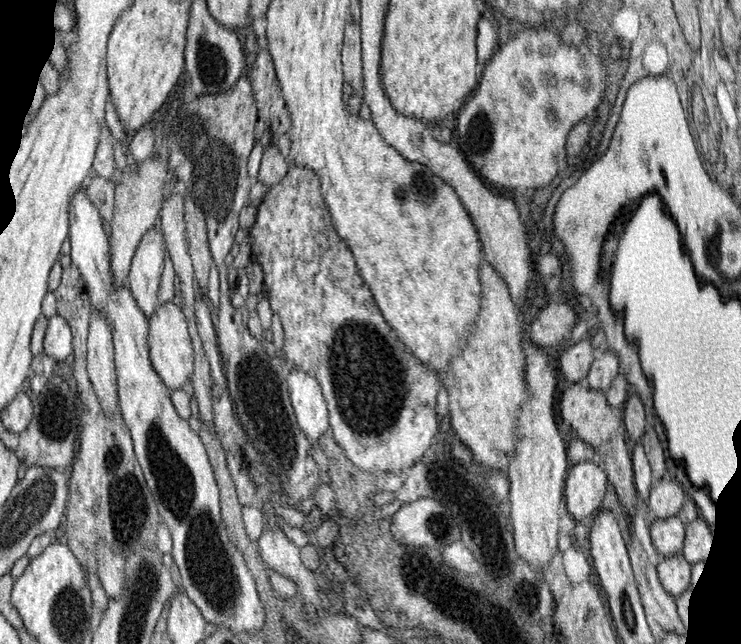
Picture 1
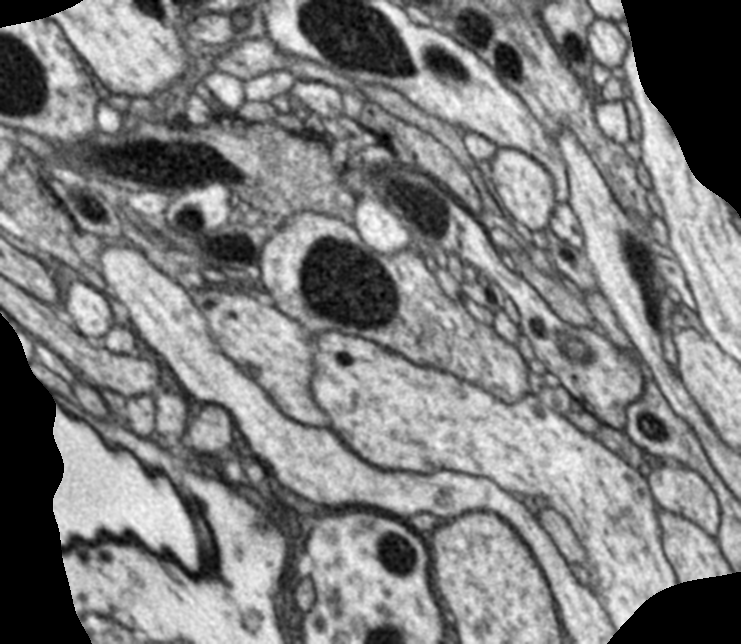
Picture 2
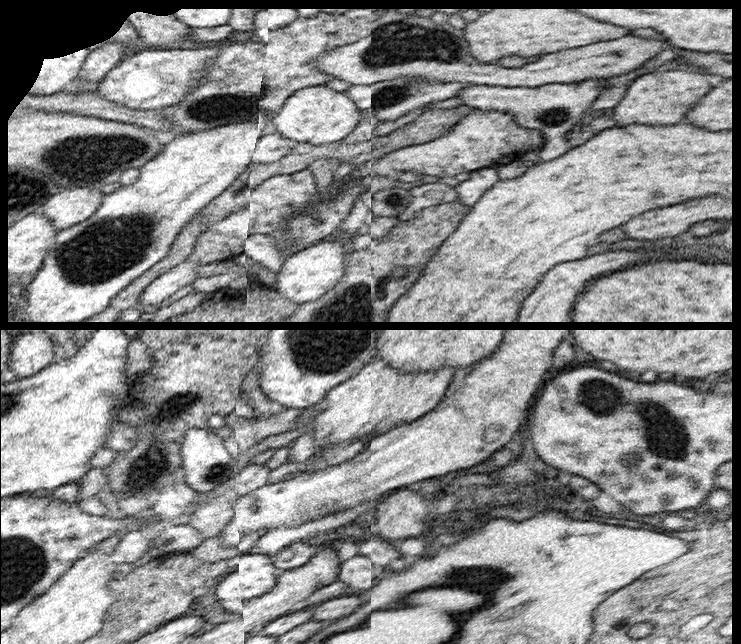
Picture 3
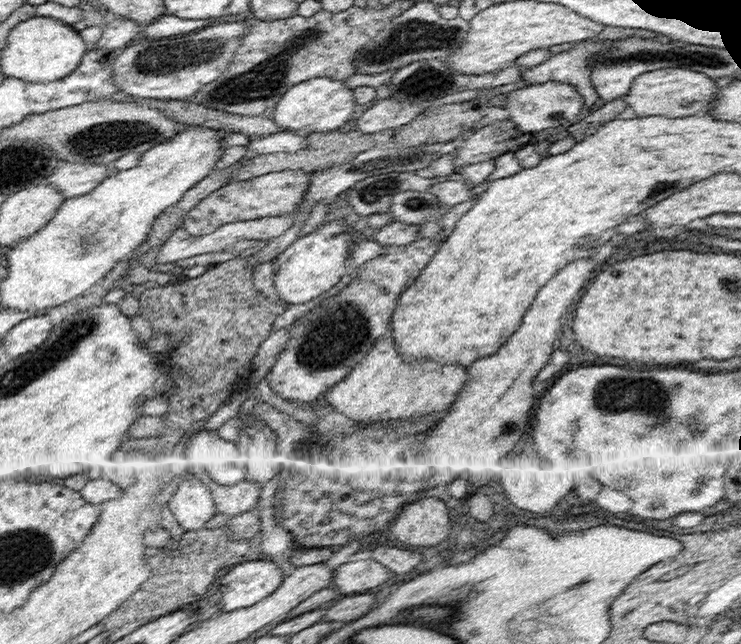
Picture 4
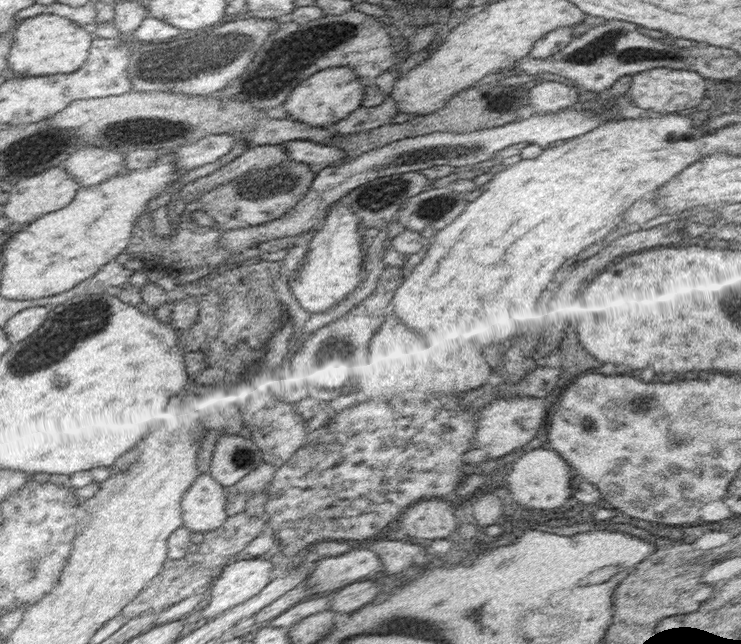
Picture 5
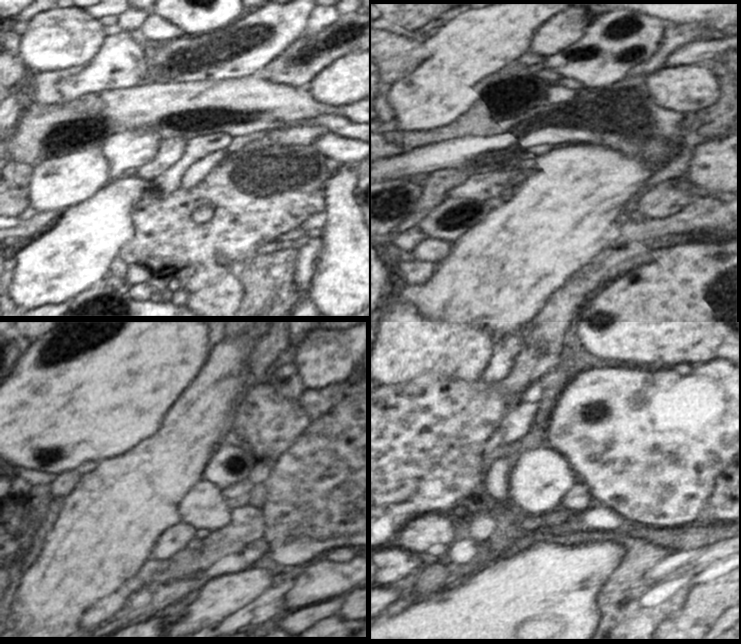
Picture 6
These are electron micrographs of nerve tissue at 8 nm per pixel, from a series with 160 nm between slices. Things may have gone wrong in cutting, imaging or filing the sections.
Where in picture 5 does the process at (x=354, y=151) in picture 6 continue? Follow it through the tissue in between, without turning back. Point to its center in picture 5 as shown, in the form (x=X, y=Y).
(x=312, y=153)

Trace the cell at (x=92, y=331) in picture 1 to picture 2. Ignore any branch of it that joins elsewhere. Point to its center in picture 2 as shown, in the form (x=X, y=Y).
(x=618, y=250)

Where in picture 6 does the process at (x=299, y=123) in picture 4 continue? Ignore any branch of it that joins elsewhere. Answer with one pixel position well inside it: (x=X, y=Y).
(x=355, y=76)

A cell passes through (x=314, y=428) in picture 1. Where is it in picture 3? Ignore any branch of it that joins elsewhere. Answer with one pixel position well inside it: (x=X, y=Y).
(x=305, y=277)

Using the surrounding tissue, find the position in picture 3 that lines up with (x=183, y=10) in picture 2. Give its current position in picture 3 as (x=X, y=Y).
(x=6, y=383)

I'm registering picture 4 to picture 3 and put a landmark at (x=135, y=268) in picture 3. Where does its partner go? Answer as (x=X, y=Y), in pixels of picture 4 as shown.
(x=123, y=250)

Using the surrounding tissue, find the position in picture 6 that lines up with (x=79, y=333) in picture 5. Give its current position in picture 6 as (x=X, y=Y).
(x=87, y=338)

